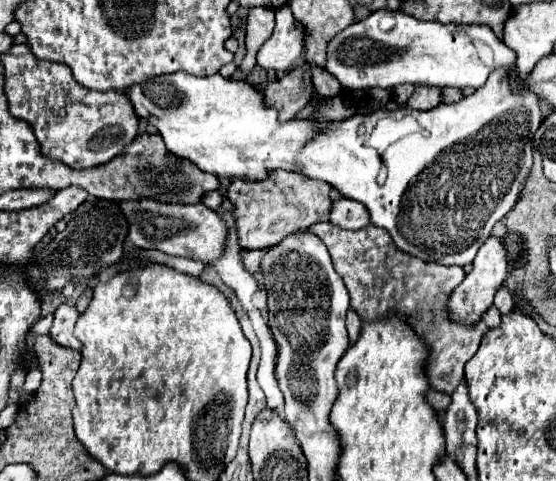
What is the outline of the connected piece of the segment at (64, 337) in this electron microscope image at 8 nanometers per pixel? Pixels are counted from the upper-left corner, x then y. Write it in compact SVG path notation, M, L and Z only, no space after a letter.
M69 304L60 305L54 312L50 336L52 336L60 346L74 348L74 350L80 350L80 348L82 348L82 344L74 338L74 326L79 316L80 313L78 313L76 307Z

